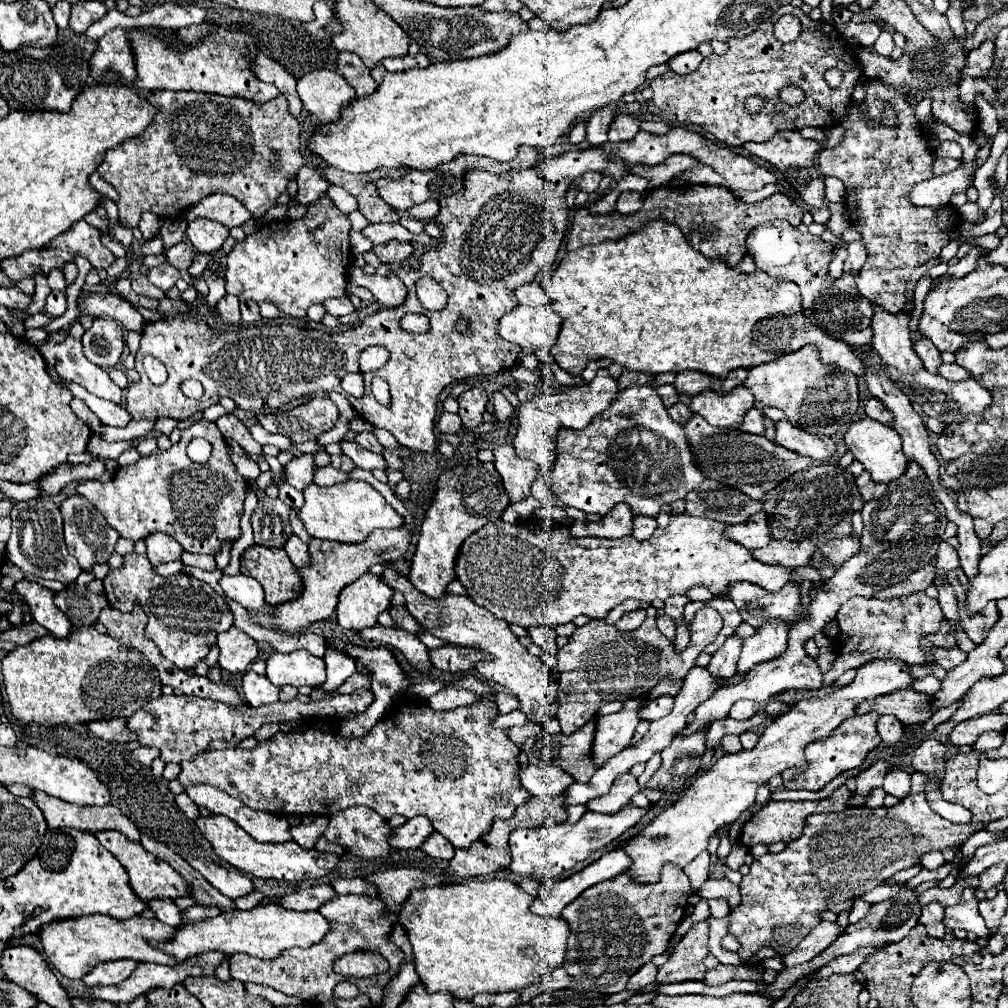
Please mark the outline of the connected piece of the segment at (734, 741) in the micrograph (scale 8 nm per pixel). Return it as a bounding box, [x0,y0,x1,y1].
[720,736,742,754]

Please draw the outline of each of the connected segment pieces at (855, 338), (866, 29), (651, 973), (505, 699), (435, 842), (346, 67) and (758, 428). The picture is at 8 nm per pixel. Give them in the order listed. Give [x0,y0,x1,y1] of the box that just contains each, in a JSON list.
[[840,328,872,346],[836,22,880,54],[626,962,656,990],[494,692,518,714],[422,832,456,860],[338,52,378,98],[738,408,764,434]]

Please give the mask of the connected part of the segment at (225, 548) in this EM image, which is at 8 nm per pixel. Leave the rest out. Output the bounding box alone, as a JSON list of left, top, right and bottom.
[216,540,234,570]

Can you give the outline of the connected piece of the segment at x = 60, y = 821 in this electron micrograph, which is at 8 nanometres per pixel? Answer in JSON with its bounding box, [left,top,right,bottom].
[34,792,140,844]

